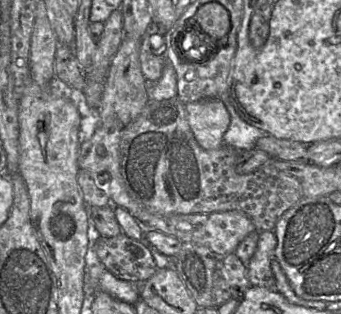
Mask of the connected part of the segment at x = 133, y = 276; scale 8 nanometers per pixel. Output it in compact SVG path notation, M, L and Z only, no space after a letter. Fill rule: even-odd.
M122 232L109 238L93 236L92 251L109 272L132 283L147 281L157 270L151 246Z

